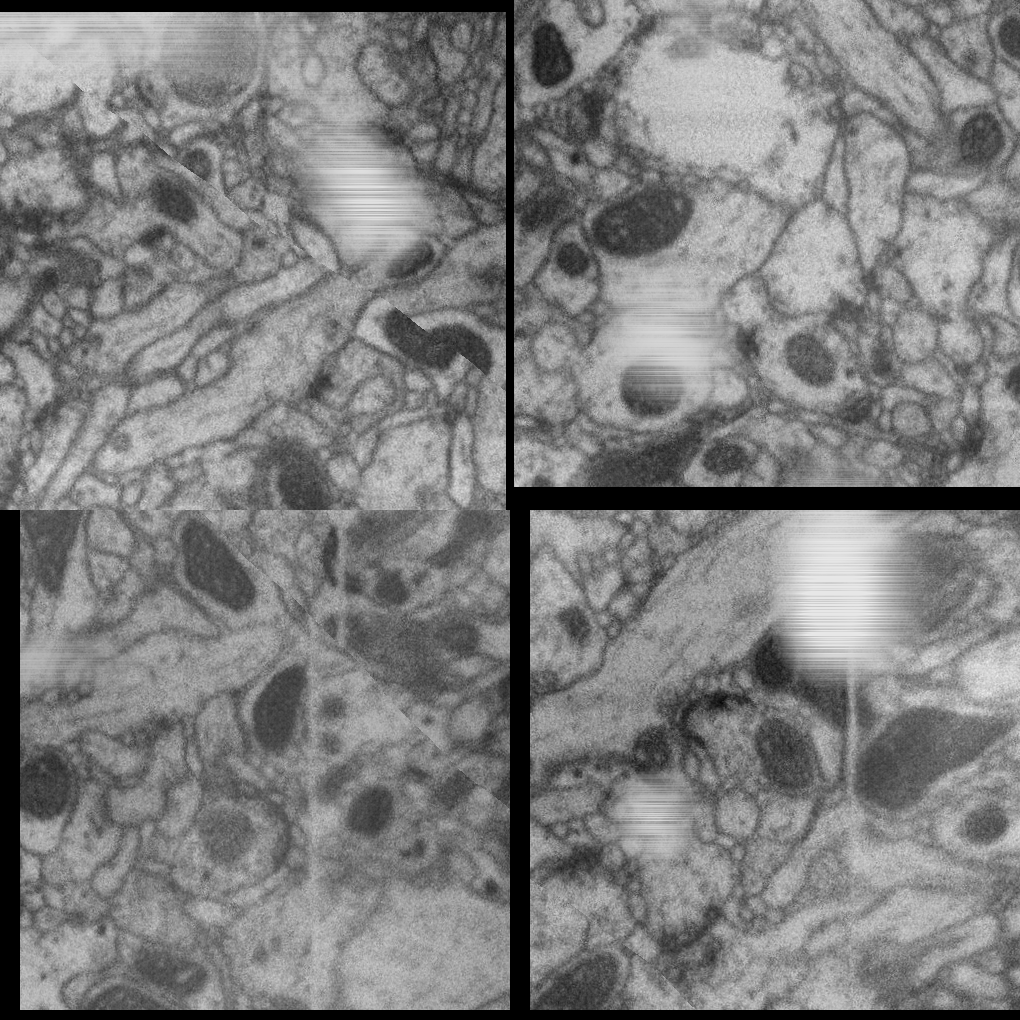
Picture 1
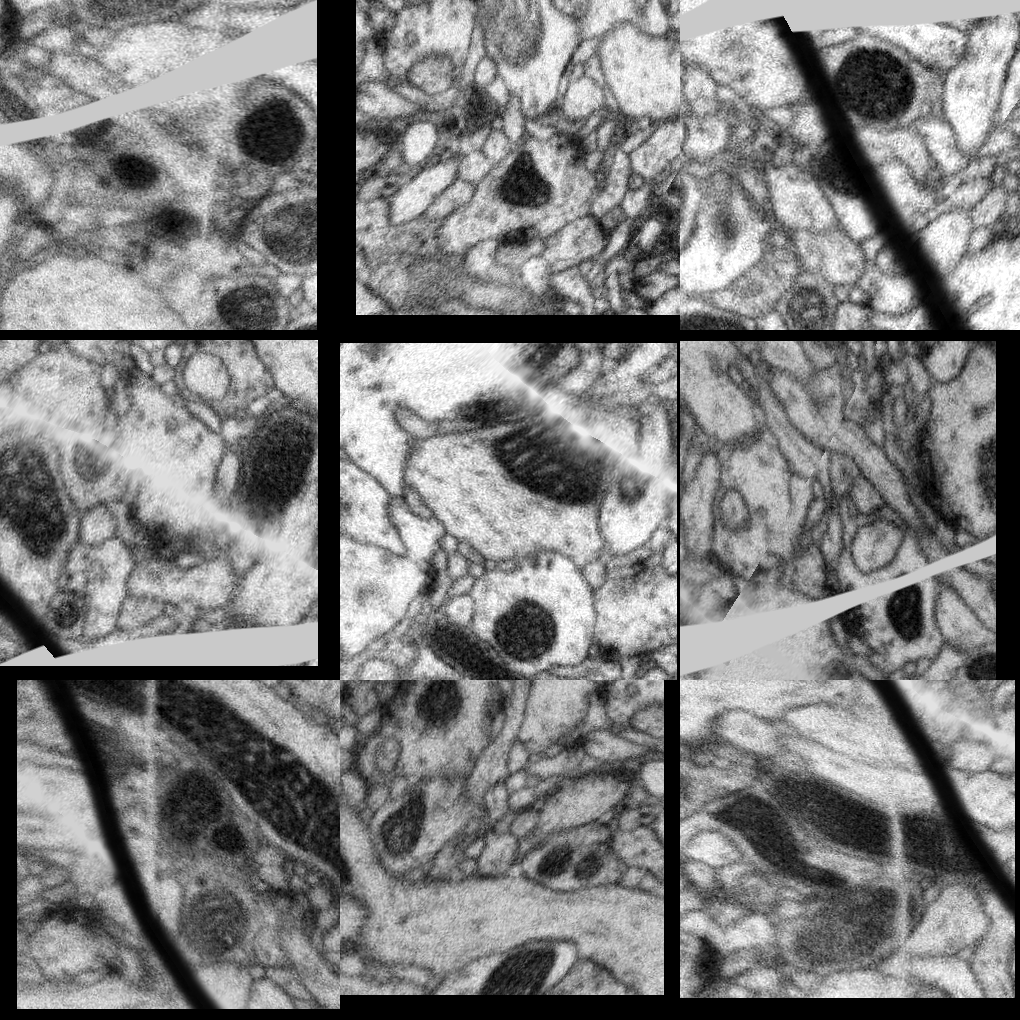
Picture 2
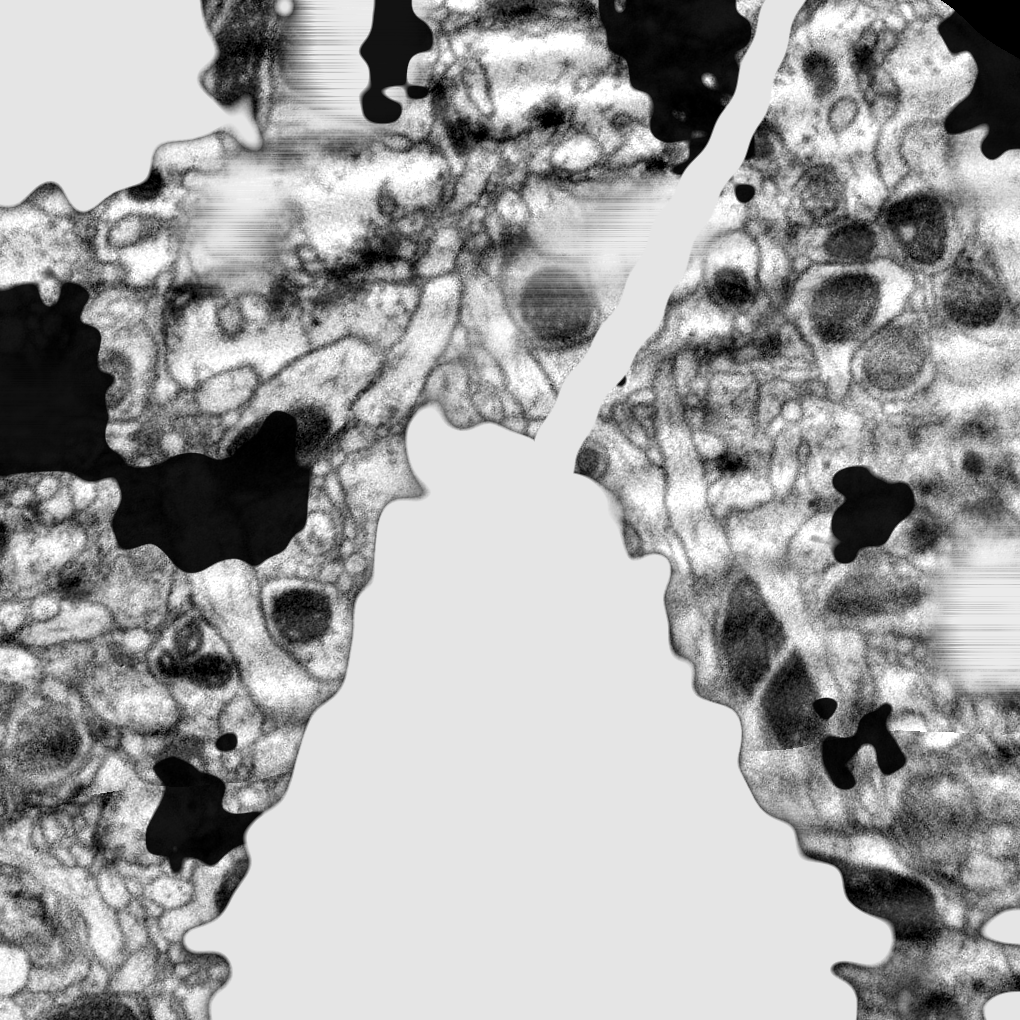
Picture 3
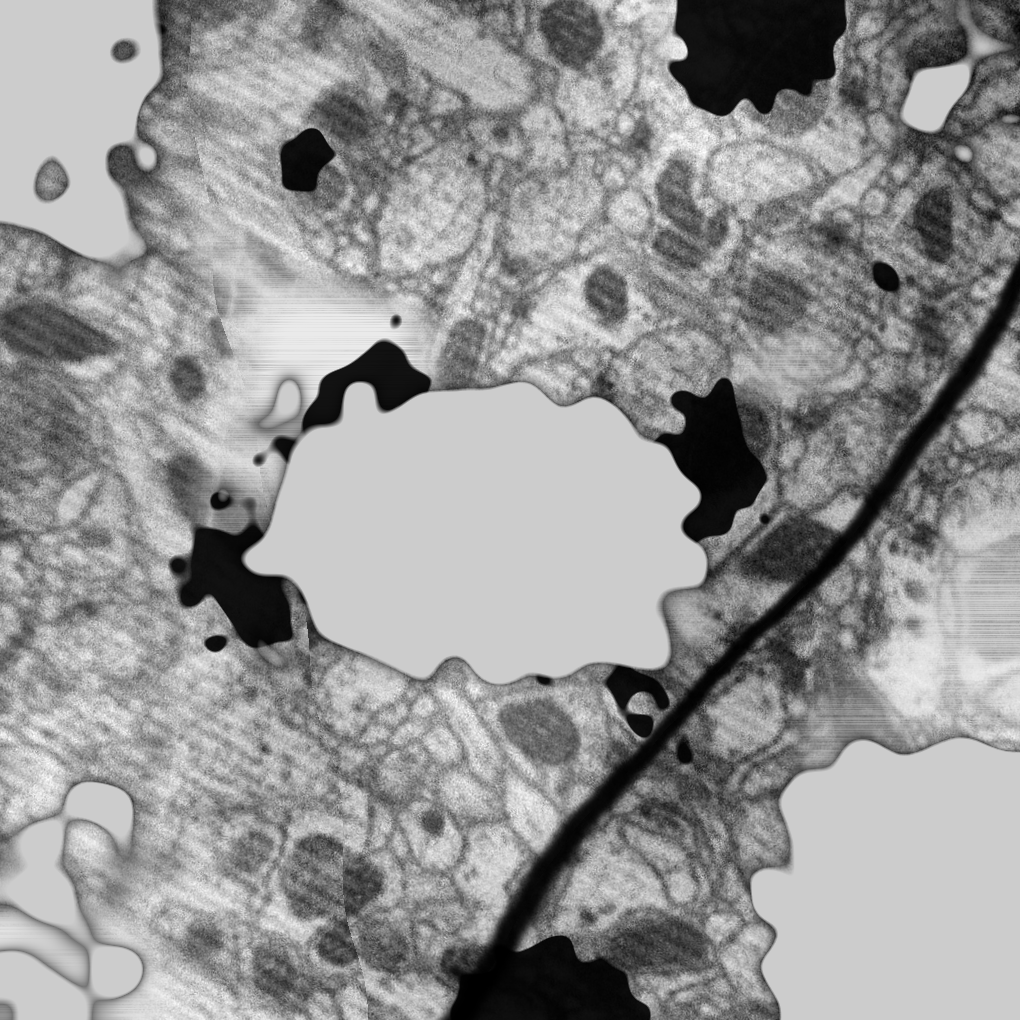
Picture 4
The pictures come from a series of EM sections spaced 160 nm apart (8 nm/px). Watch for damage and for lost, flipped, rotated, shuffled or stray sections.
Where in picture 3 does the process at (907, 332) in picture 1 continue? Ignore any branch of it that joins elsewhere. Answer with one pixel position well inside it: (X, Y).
(575, 152)

